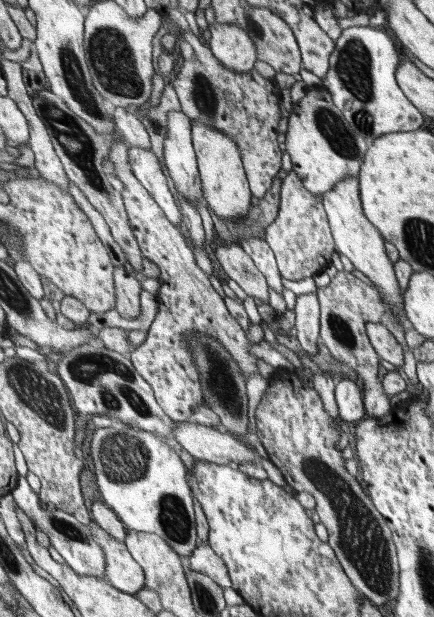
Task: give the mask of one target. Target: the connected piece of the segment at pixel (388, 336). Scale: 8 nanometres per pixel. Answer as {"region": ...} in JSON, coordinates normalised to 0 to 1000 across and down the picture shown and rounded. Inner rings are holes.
{"region":[[[850,522],[843,532],[873,579],[910,595],[926,595],[935,587],[931,562],[892,527],[880,527],[876,522]]]}

